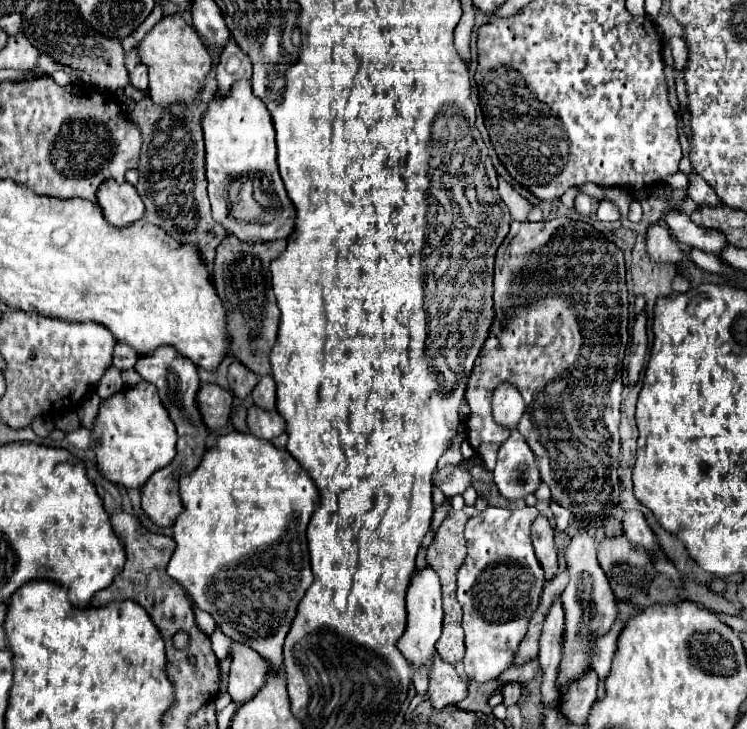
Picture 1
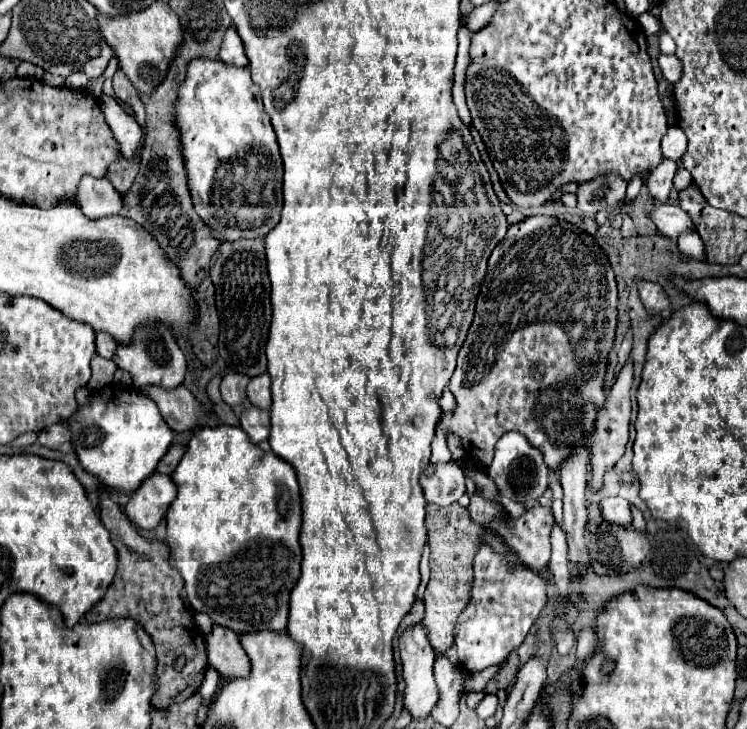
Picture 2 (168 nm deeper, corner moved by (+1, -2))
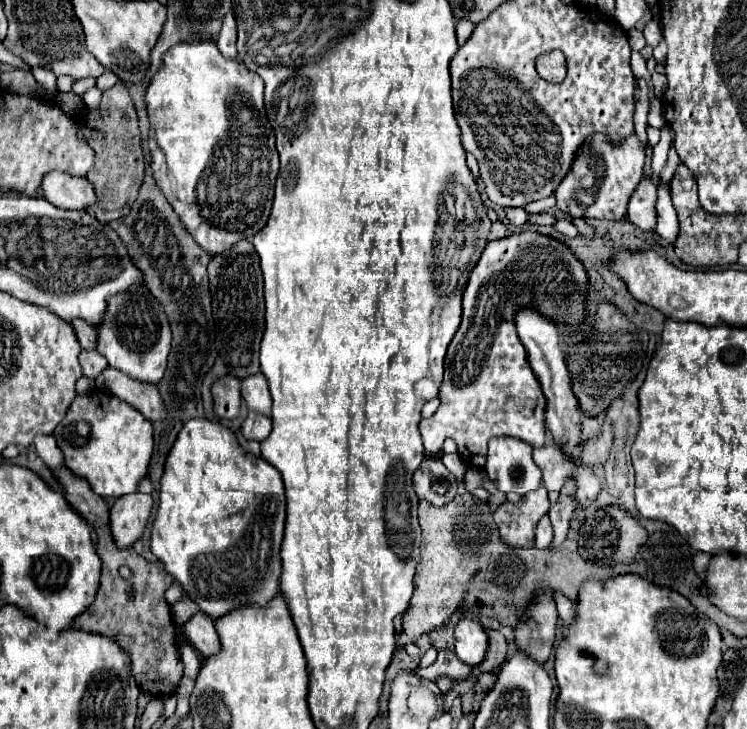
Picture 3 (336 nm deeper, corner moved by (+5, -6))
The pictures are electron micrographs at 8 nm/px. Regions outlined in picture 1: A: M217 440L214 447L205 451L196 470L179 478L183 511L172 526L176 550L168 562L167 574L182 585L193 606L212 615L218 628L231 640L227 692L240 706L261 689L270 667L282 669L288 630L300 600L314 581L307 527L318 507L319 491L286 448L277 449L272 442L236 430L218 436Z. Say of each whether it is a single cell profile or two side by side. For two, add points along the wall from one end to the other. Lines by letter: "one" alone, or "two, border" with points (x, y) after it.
A: two, border (231, 640), (237, 640), (249, 645), (261, 654), (270, 666)

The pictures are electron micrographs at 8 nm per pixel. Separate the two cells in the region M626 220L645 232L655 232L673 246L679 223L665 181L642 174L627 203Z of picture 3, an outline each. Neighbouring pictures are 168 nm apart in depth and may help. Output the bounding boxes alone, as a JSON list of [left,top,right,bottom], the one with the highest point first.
[[626,174,657,232],[654,179,679,246]]

